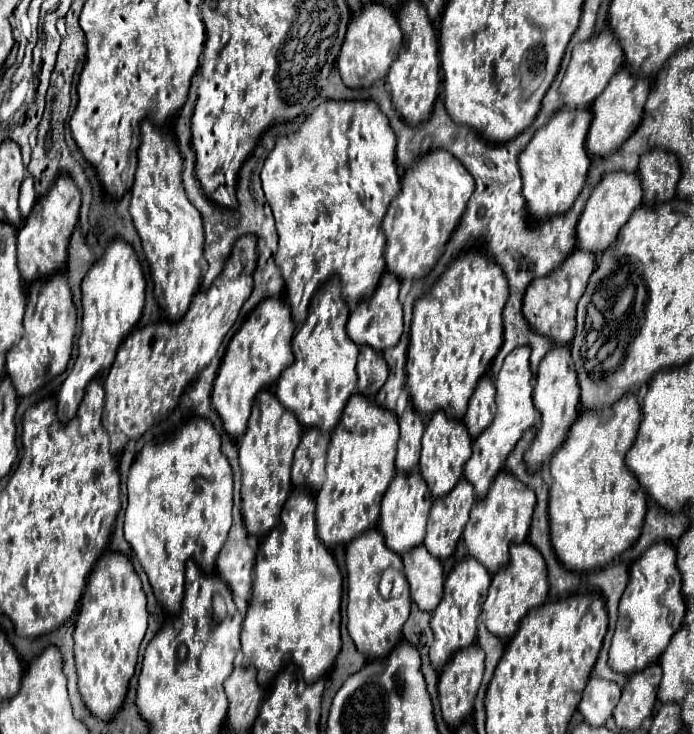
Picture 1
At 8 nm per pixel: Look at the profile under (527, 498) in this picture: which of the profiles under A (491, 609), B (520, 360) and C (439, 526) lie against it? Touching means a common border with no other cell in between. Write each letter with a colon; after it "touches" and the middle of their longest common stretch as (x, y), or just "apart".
A: touches (509, 555)
B: touches (490, 484)
C: touches (468, 518)

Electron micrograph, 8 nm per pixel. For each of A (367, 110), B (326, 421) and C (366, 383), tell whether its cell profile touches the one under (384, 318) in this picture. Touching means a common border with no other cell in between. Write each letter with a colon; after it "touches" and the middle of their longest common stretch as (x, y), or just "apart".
A: touches (371, 290)
B: touches (346, 329)
C: touches (371, 347)

